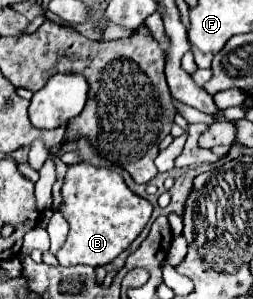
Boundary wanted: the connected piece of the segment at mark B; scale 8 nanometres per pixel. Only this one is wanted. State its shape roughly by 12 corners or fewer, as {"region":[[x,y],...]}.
{"region":[[69,166],[61,266],[113,262],[153,204],[119,174]]}

